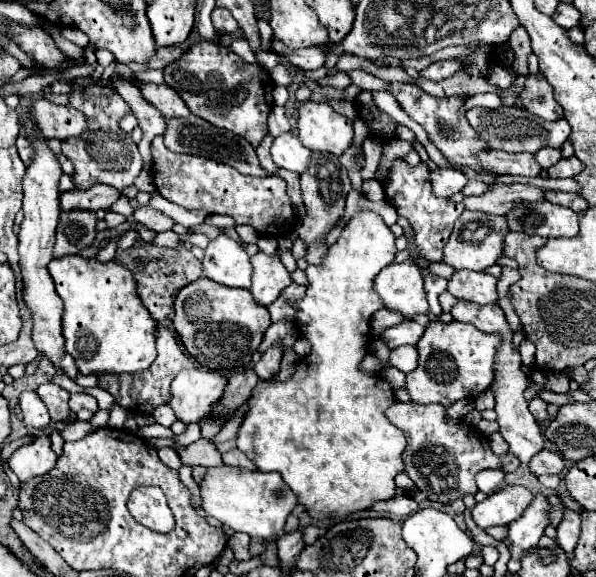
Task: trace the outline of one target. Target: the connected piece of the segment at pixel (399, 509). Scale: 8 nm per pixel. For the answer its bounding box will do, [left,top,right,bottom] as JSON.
[373,495,419,517]

